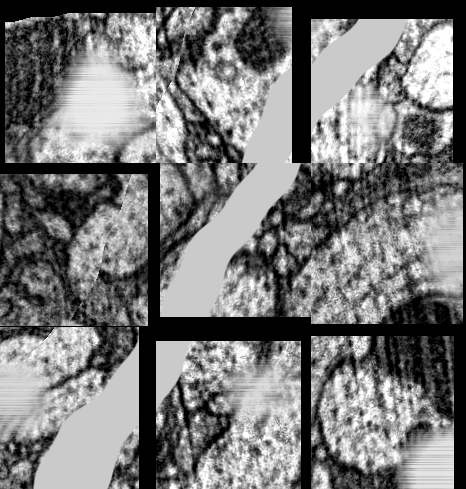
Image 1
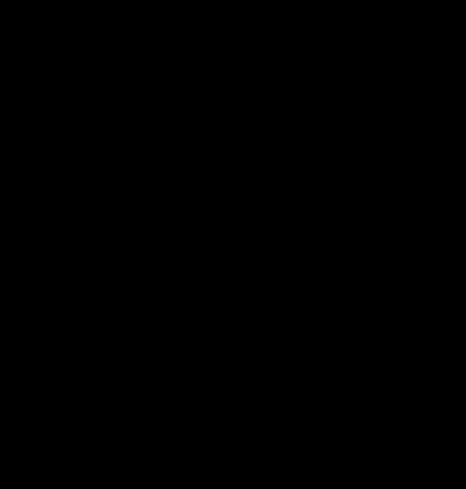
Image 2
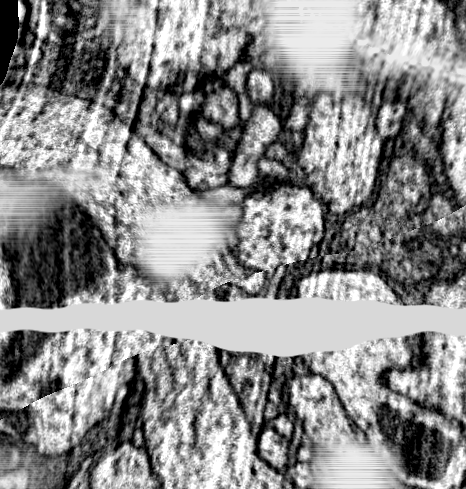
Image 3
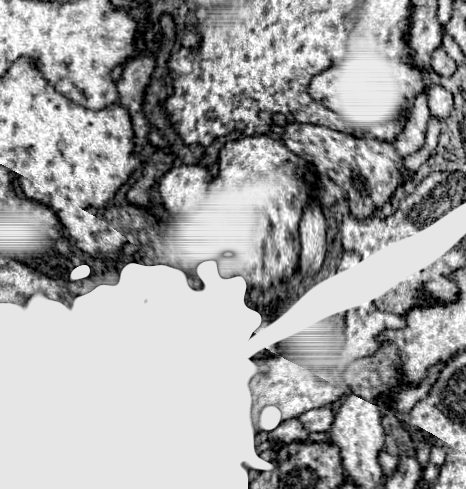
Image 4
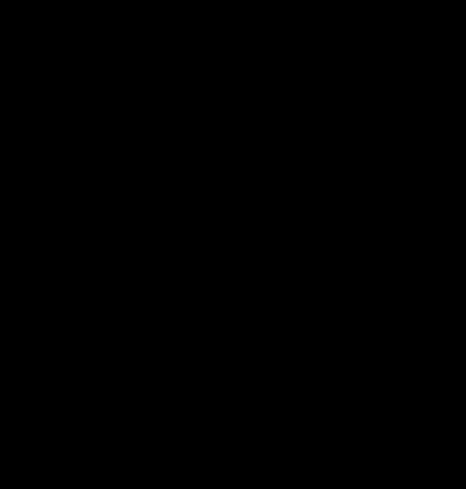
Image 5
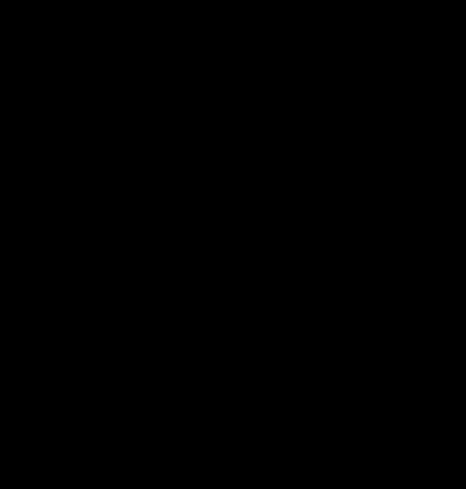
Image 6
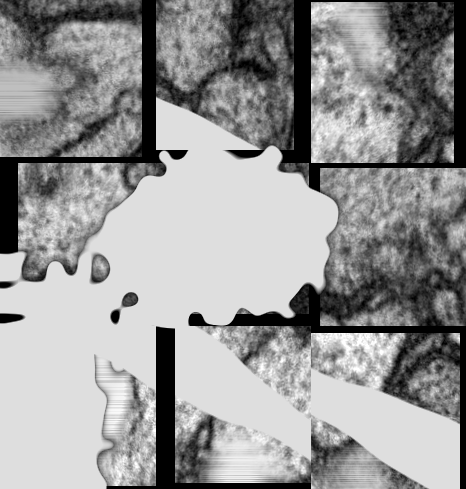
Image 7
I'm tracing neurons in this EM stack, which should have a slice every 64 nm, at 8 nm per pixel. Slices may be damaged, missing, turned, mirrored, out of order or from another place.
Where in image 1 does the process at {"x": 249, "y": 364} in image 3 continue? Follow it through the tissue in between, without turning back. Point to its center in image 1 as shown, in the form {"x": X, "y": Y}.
{"x": 199, "y": 430}

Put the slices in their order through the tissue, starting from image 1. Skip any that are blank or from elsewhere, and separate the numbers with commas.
1, 3, 7, 4

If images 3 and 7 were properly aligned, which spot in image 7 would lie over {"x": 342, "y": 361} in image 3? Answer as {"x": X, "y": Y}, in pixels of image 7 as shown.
{"x": 108, "y": 69}

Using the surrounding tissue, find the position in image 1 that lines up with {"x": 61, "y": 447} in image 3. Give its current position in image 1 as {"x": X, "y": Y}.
{"x": 379, "y": 474}

